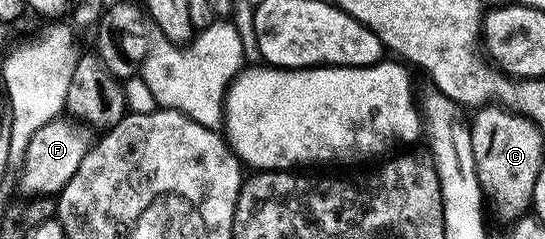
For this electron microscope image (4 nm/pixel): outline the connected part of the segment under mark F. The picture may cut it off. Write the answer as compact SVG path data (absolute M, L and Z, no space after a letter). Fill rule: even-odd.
M59 118L40 126L28 142L28 150L22 155L18 172L18 184L30 198L50 198L62 191L62 187L80 170L80 162L92 147L91 131L82 123L70 118Z

